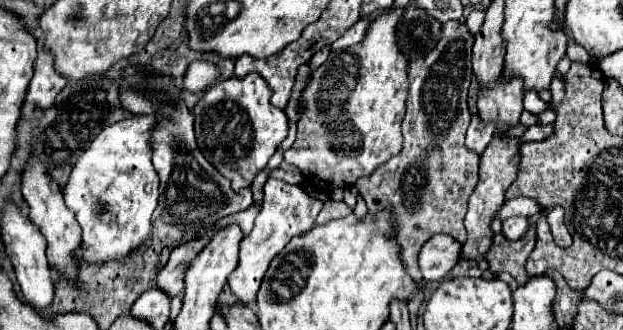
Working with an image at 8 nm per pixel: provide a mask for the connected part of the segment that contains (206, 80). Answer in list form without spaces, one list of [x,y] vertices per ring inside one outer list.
[[[194,61],[186,71],[184,87],[192,93],[198,93],[198,91],[206,89],[216,77],[218,77],[216,65],[208,63],[208,61]]]

